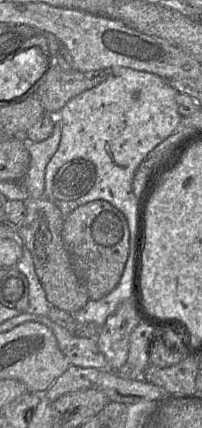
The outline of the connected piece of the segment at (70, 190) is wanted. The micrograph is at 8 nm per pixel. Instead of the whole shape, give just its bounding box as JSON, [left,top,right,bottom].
[52,159,96,201]

